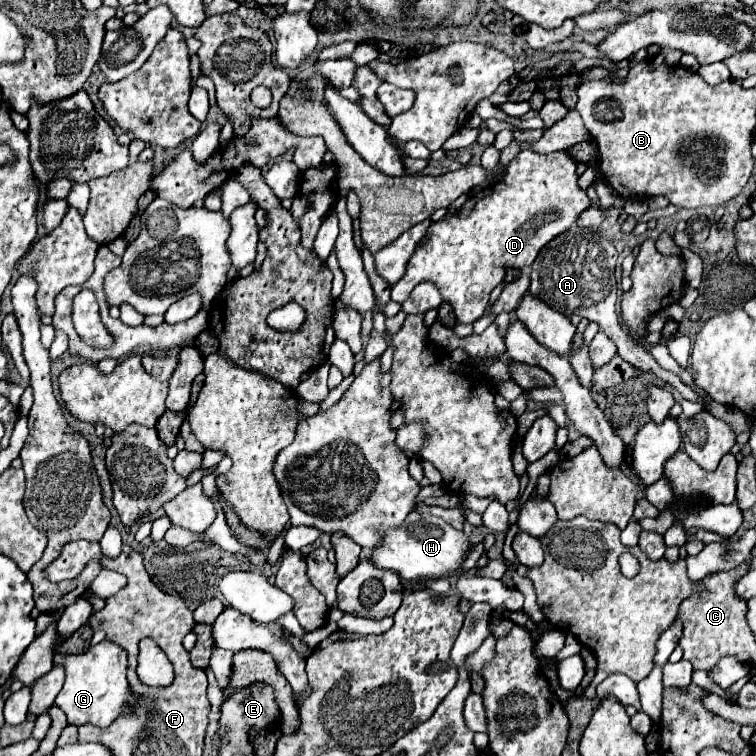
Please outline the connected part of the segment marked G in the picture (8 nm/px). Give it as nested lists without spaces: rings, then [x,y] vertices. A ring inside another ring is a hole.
[[[103,640],[99,648],[89,648],[81,656],[57,654],[55,664],[65,666],[65,684],[57,694],[55,704],[65,712],[69,724],[93,724],[107,728],[113,720],[129,712],[129,708],[137,712],[137,708],[143,704],[143,698],[135,696],[127,682],[127,652],[110,640]]]

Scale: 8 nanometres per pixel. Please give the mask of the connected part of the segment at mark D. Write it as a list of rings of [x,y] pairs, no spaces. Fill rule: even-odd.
[[[525,146],[507,166],[505,178],[491,184],[489,188],[483,188],[481,192],[473,194],[455,216],[447,216],[435,224],[431,224],[431,240],[425,246],[417,246],[417,252],[411,256],[407,264],[405,276],[391,288],[391,300],[403,304],[413,288],[421,282],[431,282],[441,292],[443,300],[451,304],[453,314],[459,324],[473,324],[483,316],[483,310],[489,302],[491,290],[503,282],[505,268],[525,268],[529,266],[535,256],[539,254],[539,248],[547,244],[547,240],[553,240],[571,224],[575,218],[589,206],[587,192],[577,184],[577,162],[565,152],[553,152],[553,154],[539,154],[533,152],[529,146]]]

